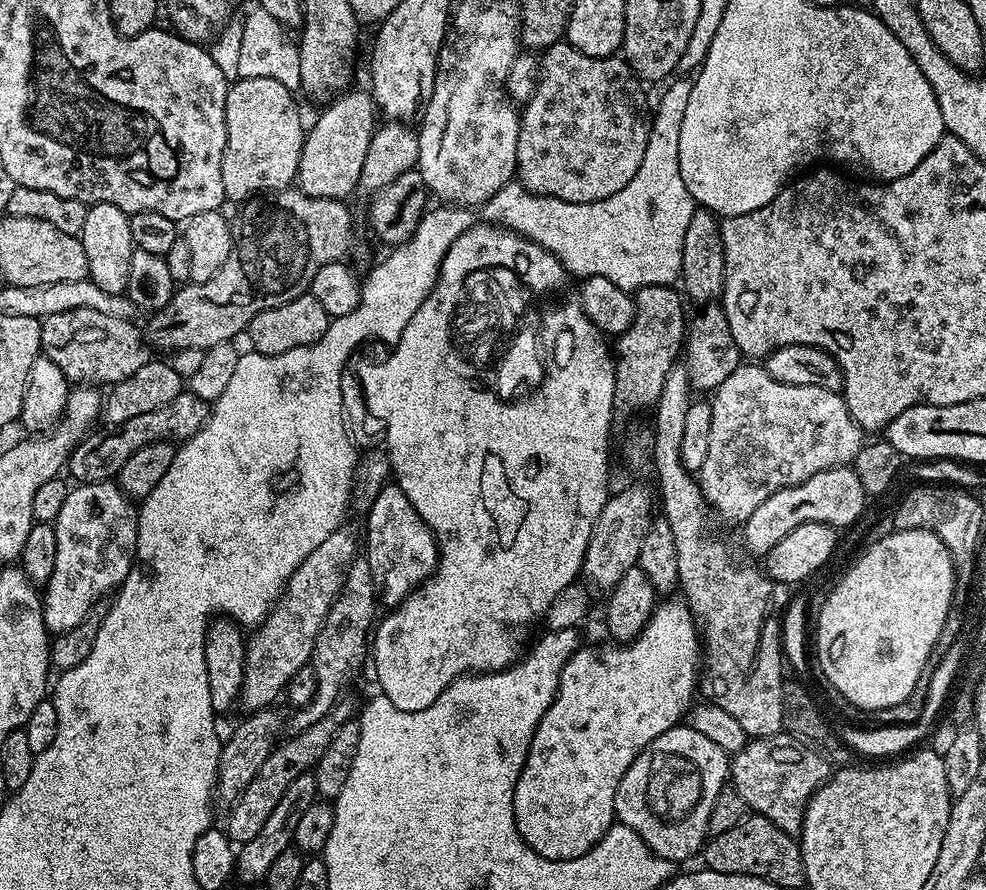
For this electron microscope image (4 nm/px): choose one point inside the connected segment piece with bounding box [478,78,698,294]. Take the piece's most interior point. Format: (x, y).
(634, 238)

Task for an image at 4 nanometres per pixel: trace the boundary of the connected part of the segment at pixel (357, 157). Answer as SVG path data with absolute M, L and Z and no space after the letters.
M352 91L335 97L325 107L329 108L307 129L295 183L300 191L314 198L344 200L359 189L362 162L366 162L370 138L378 127L378 109L367 91Z

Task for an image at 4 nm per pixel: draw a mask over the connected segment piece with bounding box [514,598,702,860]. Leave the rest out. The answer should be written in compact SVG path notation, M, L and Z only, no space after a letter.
M683 599L668 600L665 604L664 601L657 603L656 608L652 611L652 617L648 619L646 626L633 640L607 643L596 644L593 648L581 646L564 663L556 696L550 702L546 714L542 714L538 726L534 730L534 738L528 747L524 769L516 783L516 789L514 790L516 829L520 837L530 846L530 850L534 850L542 858L573 860L589 852L599 840L604 838L604 835L608 833L608 829L612 827L616 820L614 798L618 786L622 782L622 774L626 774L626 770L630 770L634 758L638 758L640 751L646 746L650 746L650 742L654 742L654 738L658 738L658 734L666 734L666 730L677 727L687 717L694 703L692 695L697 695L698 692L698 673L702 668L702 641L698 635L696 619L692 617L692 611L688 609L688 605L684 603Z

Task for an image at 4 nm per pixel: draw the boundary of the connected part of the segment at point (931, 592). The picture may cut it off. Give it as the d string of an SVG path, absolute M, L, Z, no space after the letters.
M892 530L889 536L876 540L856 560L856 565L836 584L836 589L824 600L820 613L814 616L814 639L816 641L816 661L824 672L825 681L844 700L849 700L854 707L864 712L882 710L886 706L898 706L898 702L906 702L910 698L910 690L918 686L918 674L922 674L922 666L926 666L926 658L930 658L930 650L934 642L938 642L938 634L942 634L942 622L946 622L946 614L952 605L956 571L952 565L946 546L930 530Z

